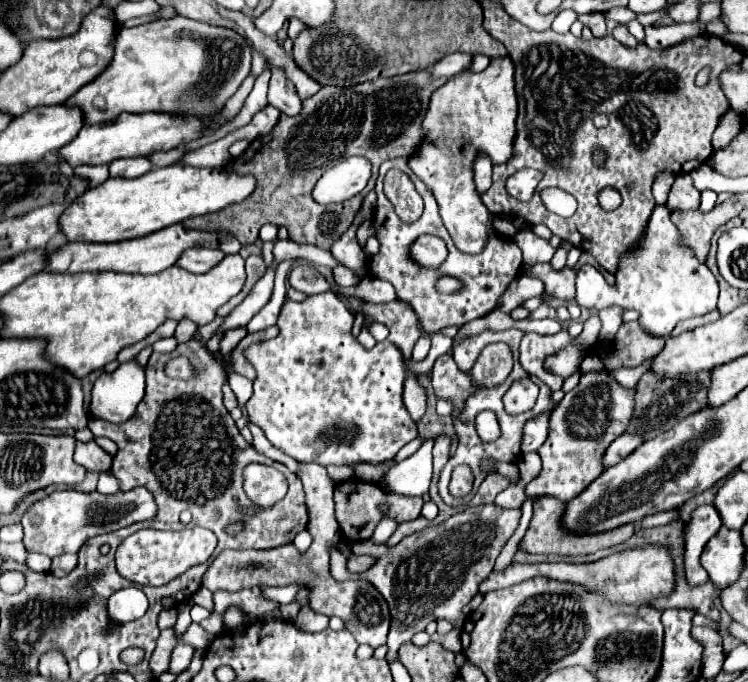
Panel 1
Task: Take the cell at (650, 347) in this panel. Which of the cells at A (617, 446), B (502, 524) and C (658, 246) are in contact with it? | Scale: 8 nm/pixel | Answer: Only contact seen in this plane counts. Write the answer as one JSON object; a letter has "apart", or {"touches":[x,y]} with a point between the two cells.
{"A":"apart","B":"apart","C":{"touches":[649,331]}}

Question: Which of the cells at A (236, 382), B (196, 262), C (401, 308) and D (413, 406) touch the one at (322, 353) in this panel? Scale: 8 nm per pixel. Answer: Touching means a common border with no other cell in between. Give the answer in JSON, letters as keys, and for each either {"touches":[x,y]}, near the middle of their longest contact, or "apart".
{"A":{"touches":[252,393]},"B":"apart","C":{"touches":[398,349]},"D":{"touches":[404,402]}}

